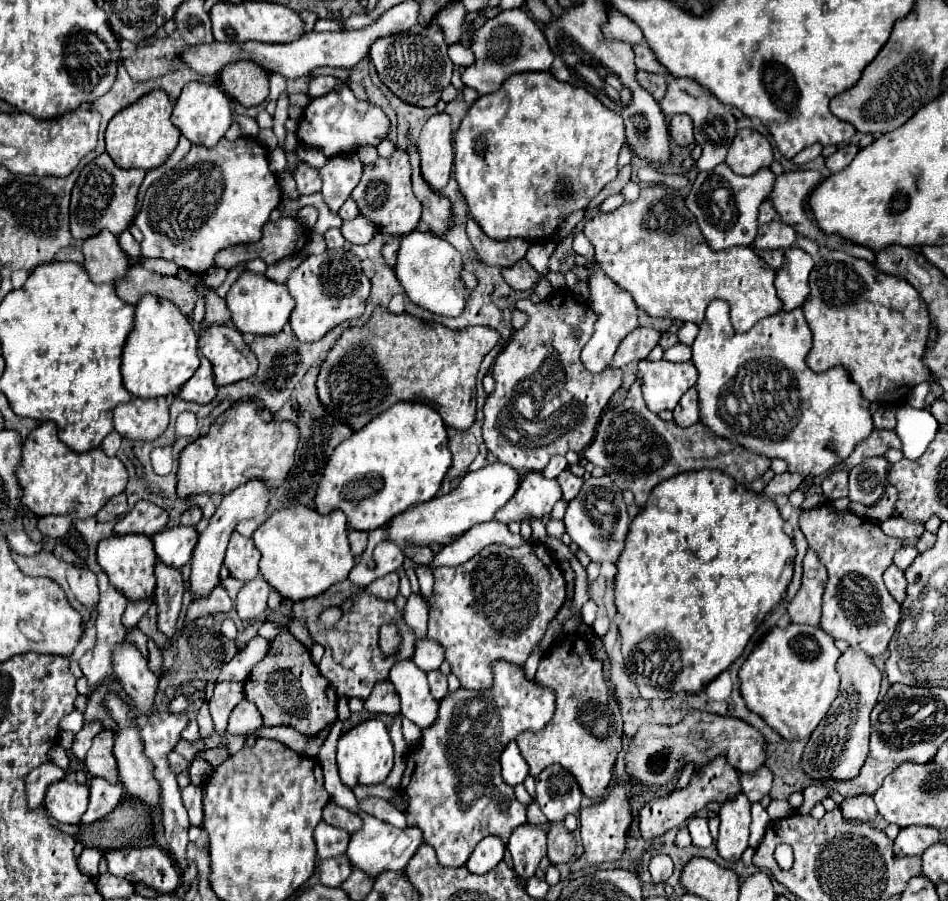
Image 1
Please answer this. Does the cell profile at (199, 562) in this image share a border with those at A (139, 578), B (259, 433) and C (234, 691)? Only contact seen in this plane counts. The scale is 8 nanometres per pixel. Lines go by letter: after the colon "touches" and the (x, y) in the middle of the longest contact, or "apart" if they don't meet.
A: apart
B: touches (245, 483)
C: apart

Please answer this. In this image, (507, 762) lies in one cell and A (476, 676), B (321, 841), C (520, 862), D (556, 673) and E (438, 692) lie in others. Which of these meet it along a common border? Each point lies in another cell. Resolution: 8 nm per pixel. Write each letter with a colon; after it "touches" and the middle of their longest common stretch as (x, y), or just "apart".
A: apart
B: apart
C: apart
D: touches (522, 756)
E: apart

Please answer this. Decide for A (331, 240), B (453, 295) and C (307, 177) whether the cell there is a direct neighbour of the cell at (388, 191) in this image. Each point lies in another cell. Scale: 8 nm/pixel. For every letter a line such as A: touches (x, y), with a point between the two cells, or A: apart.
A: apart
B: touches (408, 233)
C: apart

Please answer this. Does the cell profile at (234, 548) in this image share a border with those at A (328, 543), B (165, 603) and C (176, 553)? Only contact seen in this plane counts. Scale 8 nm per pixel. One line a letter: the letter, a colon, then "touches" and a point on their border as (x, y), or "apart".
A: touches (259, 552)
B: apart
C: apart

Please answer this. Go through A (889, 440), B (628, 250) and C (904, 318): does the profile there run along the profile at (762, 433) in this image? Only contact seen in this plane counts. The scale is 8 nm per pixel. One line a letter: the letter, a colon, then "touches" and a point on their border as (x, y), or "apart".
A: touches (856, 446)
B: touches (729, 315)
C: touches (830, 368)

